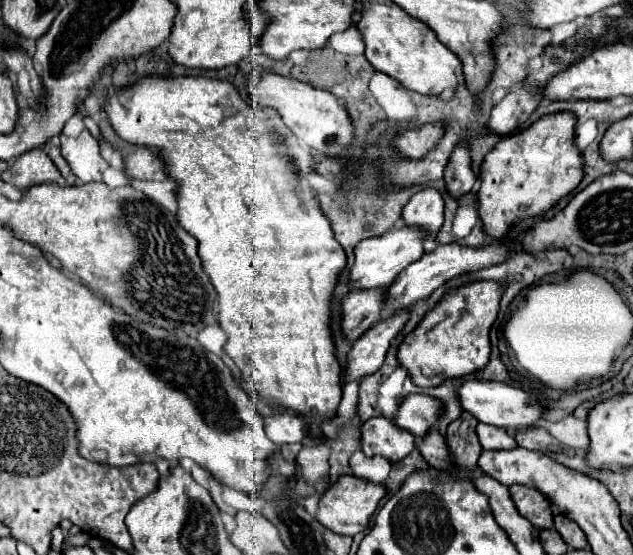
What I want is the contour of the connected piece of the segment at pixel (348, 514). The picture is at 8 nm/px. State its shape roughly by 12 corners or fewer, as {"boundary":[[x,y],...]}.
{"boundary":[[340,475],[316,519],[354,537],[368,527],[384,483]]}

